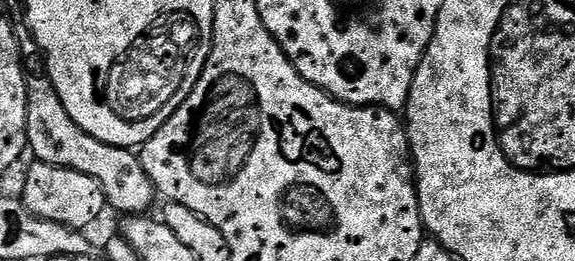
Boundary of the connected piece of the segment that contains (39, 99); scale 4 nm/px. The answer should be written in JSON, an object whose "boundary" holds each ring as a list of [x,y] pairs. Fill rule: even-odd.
{"boundary":[[[40,74],[34,79],[32,76],[27,82],[27,137],[25,142],[31,155],[33,151],[32,158],[38,163],[66,167],[72,171],[87,173],[87,177],[95,177],[95,181],[99,181],[99,185],[103,189],[106,204],[112,210],[114,207],[115,210],[122,211],[122,216],[132,217],[146,214],[150,210],[148,207],[152,205],[153,199],[155,200],[155,192],[153,183],[147,177],[140,158],[130,148],[107,145],[103,141],[91,137],[79,125],[75,125],[71,113],[67,113],[67,109],[63,109],[63,101],[59,101],[59,93],[48,74]]]}

